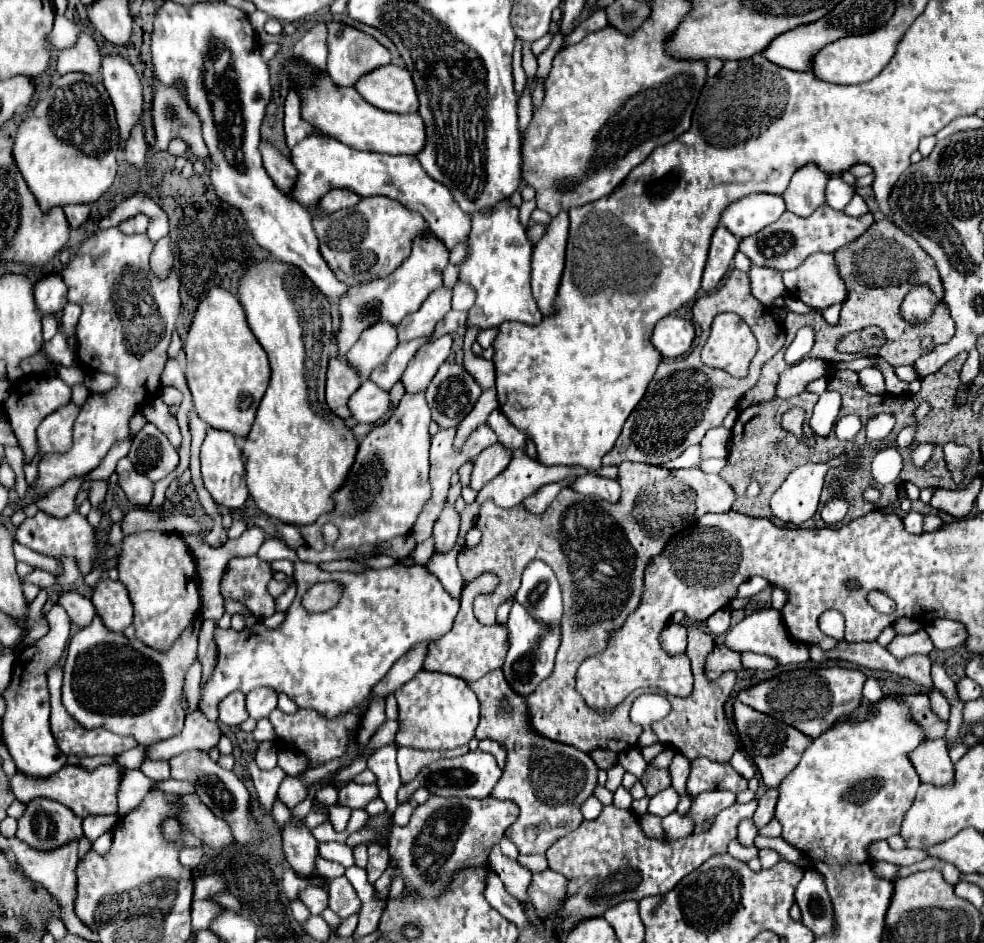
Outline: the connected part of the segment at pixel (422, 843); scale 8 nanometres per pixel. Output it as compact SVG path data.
M430 796L424 804L416 806L408 826L392 828L390 856L398 858L406 888L418 888L424 896L438 896L458 868L484 866L490 848L500 842L504 830L516 818L518 806L512 800L496 800L492 796L482 800Z

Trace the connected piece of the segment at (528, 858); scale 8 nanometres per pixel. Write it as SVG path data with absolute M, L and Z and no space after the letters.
M519 855L518 862L526 868L530 868L530 872L540 872L548 868L545 855Z

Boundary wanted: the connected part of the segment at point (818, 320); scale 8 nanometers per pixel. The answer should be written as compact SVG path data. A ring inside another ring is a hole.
M890 220L874 222L858 240L840 248L838 252L834 252L834 256L836 256L836 266L840 270L840 276L844 278L846 288L848 288L848 296L844 300L839 322L835 326L829 325L820 311L807 315L789 311L784 322L786 332L784 347L772 360L768 360L764 364L760 382L742 396L740 408L748 408L752 404L762 404L762 402L768 402L774 398L778 376L786 370L786 367L790 367L784 360L784 352L795 338L797 330L802 326L812 326L815 330L814 348L808 356L820 358L826 362L830 361L829 363L848 362L863 355L863 353L840 353L836 350L836 344L842 337L852 332L858 332L866 326L882 328L884 338L886 338L884 346L872 347L867 352L870 352L869 355L882 356L890 364L914 364L914 360L918 360L922 354L926 354L942 342L948 342L954 336L954 320L950 316L950 310L944 304L944 288L942 288L942 280L938 276L938 268L936 268L934 260L918 246L916 240L912 240L908 234L904 234ZM918 284L930 284L930 288L934 288L934 294L938 296L938 308L934 308L934 316L930 320L926 320L926 324L922 324L922 326L906 324L906 320L902 320L902 314L900 314L900 304L902 304L904 296L910 292L910 288L914 288ZM925 336L932 336L933 344L929 348L921 346L921 340Z

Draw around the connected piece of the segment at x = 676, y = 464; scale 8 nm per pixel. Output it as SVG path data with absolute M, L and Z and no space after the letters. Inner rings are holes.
M698 444L698 446L690 446L678 460L668 462L666 468L670 468L670 470L672 468L694 468L700 464L700 460L702 460L702 448Z

